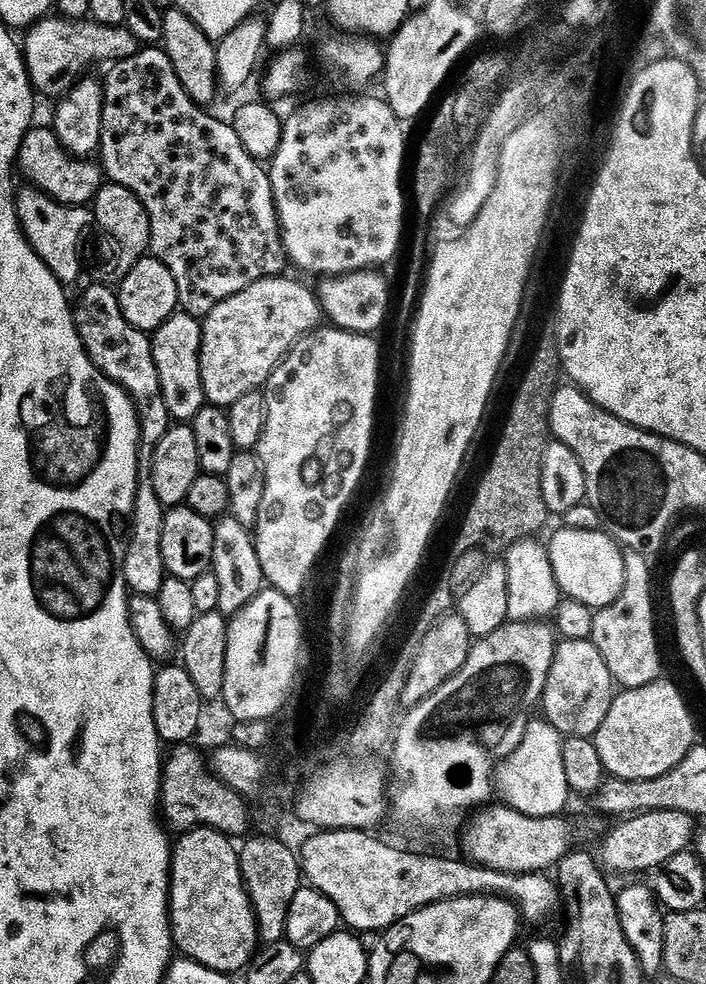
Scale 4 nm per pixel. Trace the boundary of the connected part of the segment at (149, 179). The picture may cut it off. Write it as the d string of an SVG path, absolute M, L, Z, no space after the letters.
M144 46L140 51L135 52L130 58L125 60L117 60L111 65L112 68L108 72L108 77L103 77L102 83L104 86L104 109L102 110L102 138L100 139L100 151L98 153L99 163L102 165L105 177L113 184L121 184L126 186L133 192L146 206L146 214L150 214L150 230L152 231L152 246L150 249L151 255L156 259L161 260L163 264L171 270L176 279L178 286L178 294L180 295L180 304L183 311L197 317L203 317L212 307L218 302L222 302L226 298L230 298L234 294L238 294L242 290L246 290L248 284L253 284L255 280L263 280L265 276L278 276L285 271L284 267L289 267L290 261L288 254L284 250L284 233L280 231L280 219L276 213L276 202L274 194L272 193L272 177L269 169L265 167L261 161L255 160L253 156L246 150L246 146L242 146L242 138L238 138L238 134L232 129L231 123L227 119L219 120L216 116L211 116L208 110L205 110L201 105L197 104L195 100L190 98L190 94L186 94L186 86L182 86L182 78L178 78L178 74L174 70L174 62L170 62L170 58L159 47Z

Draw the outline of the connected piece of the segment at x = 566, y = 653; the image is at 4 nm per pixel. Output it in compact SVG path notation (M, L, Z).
M566 640L556 645L554 662L546 678L542 712L547 721L559 730L564 738L570 736L595 737L596 732L606 722L614 699L614 681L602 654L591 640Z

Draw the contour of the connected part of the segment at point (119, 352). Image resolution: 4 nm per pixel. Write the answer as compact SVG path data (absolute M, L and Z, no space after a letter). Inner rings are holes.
M93 282L81 294L80 301L75 301L74 315L76 317L76 329L82 338L82 346L94 362L94 366L98 366L98 370L102 370L102 374L106 374L116 384L121 384L135 402L136 412L140 416L140 443L143 451L150 454L158 446L158 442L162 442L162 438L170 427L170 417L162 396L162 382L158 378L158 366L154 366L151 335L130 326L130 322L126 322L126 318L122 314L117 289L99 282Z

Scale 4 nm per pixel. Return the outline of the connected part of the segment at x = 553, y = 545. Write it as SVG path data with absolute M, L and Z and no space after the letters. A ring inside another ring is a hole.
M561 527L559 531L553 534L552 541L547 541L546 547L554 570L556 585L560 587L561 593L569 600L586 602L586 606L590 606L594 610L613 604L624 589L625 549L621 547L615 536L604 530L595 532L594 530L574 530Z

